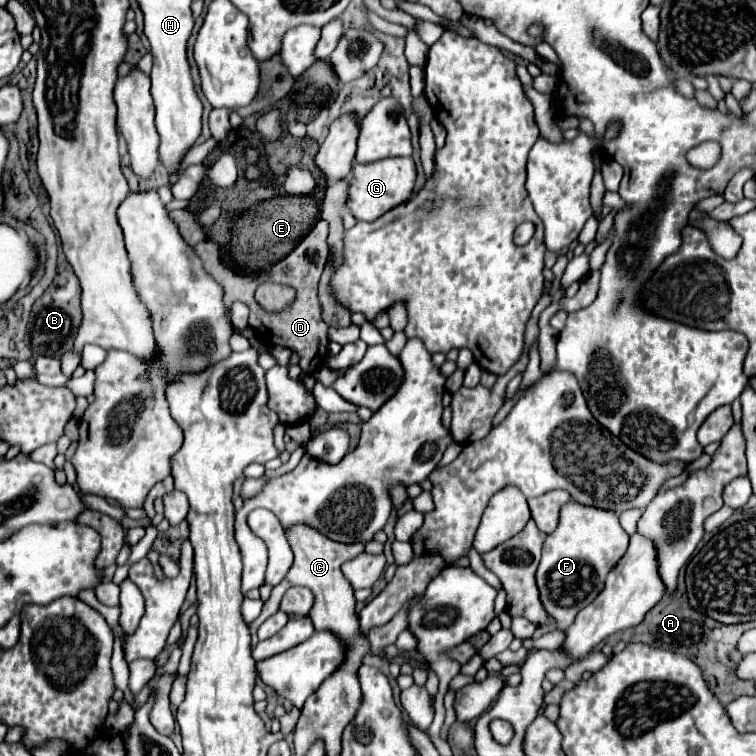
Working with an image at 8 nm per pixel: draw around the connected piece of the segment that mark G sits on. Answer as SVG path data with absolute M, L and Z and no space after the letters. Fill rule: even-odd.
M389 157L379 159L373 163L355 163L353 165L353 179L349 183L347 193L347 207L351 209L357 221L375 221L387 209L403 203L407 195L413 193L415 185L415 163L411 157Z

